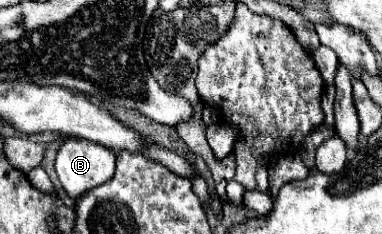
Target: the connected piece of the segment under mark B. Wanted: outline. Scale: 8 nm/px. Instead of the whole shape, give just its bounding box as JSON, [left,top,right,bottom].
[54,138,116,200]

